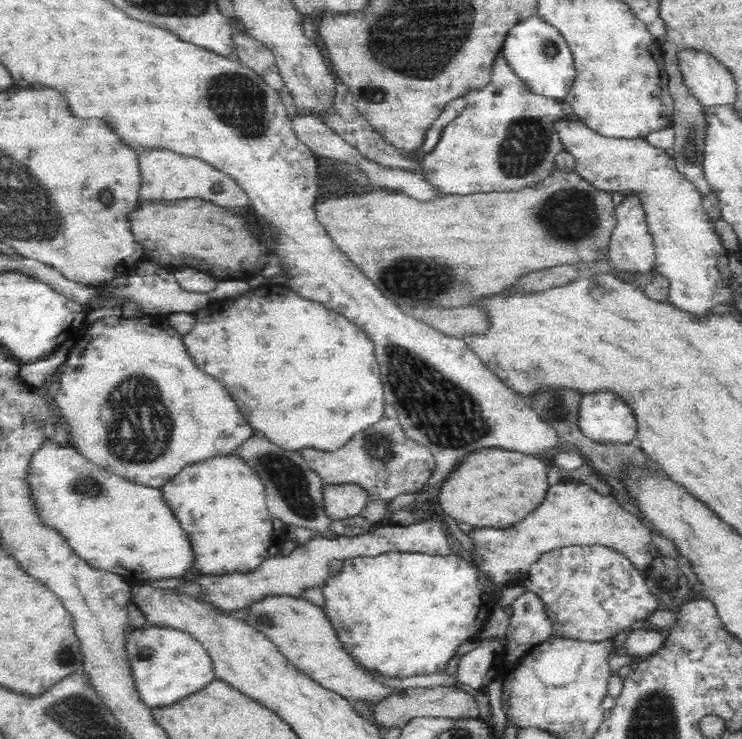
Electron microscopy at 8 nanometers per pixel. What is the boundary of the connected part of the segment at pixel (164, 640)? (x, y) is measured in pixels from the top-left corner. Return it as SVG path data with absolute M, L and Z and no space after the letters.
M170 627L129 630L125 646L133 682L141 701L152 708L168 707L202 690L215 679L208 651L191 634Z

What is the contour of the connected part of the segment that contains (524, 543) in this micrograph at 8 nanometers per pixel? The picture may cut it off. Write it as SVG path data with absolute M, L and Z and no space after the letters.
M582 483L555 484L540 506L522 522L506 527L476 528L472 538L476 546L474 564L499 589L508 582L520 583L544 553L564 546L609 546L625 554L641 572L659 555L650 539L650 530L634 514L626 511L612 494L602 495Z

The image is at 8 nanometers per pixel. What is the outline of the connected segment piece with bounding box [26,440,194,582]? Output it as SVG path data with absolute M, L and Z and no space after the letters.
M55 442L44 445L42 450L36 451L29 466L29 474L26 475L29 482L30 493L33 494L34 504L37 508L37 514L49 528L56 529L57 532L65 538L65 541L73 548L73 552L93 569L100 571L109 571L126 578L129 582L142 582L148 580L168 580L168 578L186 578L194 573L194 554L192 545L189 542L189 536L185 534L180 522L177 521L173 510L168 507L164 501L164 494L161 488L152 488L151 486L142 486L135 482L122 478L118 474L109 472L92 462L89 462L82 454L78 453L73 447L60 448Z

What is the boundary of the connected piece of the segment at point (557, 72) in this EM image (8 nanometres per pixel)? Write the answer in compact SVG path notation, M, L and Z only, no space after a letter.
M534 14L512 27L505 38L503 51L513 72L534 95L562 101L570 93L577 73L571 48L560 31L548 25L540 15Z

